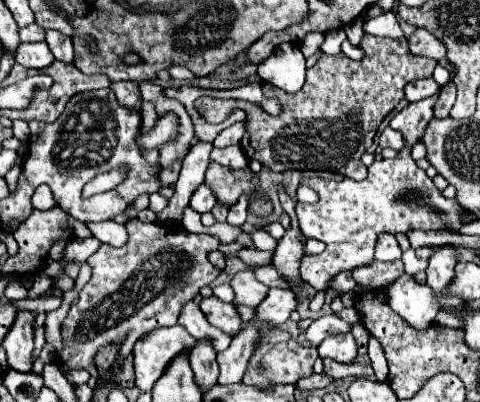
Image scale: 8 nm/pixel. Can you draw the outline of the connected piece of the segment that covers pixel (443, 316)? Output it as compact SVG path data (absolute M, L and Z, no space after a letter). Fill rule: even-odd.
M439 311L434 322L450 328L462 328L464 325L464 321L461 317L457 317L454 313L447 311Z

